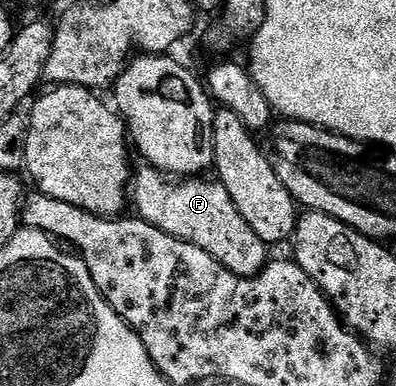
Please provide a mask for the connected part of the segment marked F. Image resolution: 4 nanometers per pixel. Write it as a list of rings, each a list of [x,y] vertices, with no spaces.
[[[143,165],[143,168],[136,170],[133,175],[133,207],[136,207],[138,218],[143,219],[149,225],[169,233],[186,243],[197,245],[197,249],[205,249],[225,269],[237,273],[241,277],[253,277],[260,275],[269,262],[269,244],[261,241],[257,233],[249,227],[249,221],[237,211],[237,205],[233,205],[233,197],[229,197],[229,189],[225,185],[211,177],[168,177],[157,168],[150,165]]]

